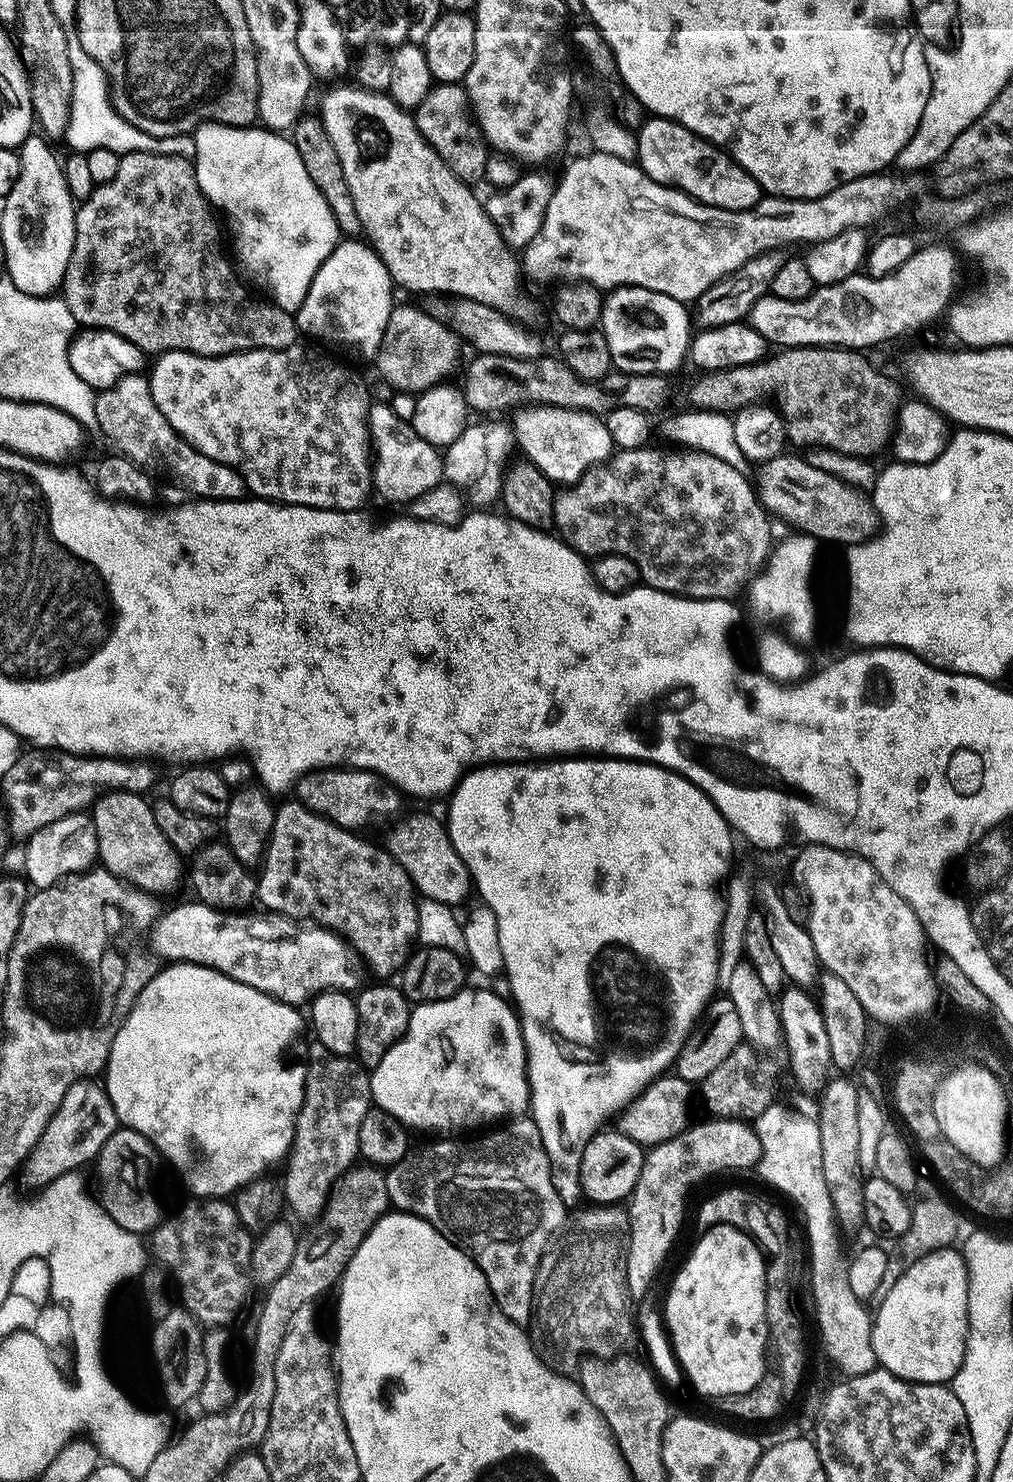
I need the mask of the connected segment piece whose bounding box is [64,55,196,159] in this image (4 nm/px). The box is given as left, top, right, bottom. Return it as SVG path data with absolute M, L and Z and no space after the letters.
M81 55L78 66L84 70L91 70L94 73L94 80L84 78L73 83L73 99L87 100L88 104L81 109L76 105L71 107L68 115L67 128L65 131L65 143L69 143L69 149L75 153L86 154L92 149L114 150L120 155L125 152L146 152L146 153L166 153L171 156L182 156L191 159L196 152L196 141L191 135L180 134L174 137L154 137L148 132L138 130L128 120L116 113L112 106L111 97L108 95L107 77L103 70L98 68L97 63L89 59L88 56Z

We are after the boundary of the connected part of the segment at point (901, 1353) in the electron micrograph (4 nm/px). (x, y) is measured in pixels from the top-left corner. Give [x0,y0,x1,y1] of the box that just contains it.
[872,1247,968,1385]

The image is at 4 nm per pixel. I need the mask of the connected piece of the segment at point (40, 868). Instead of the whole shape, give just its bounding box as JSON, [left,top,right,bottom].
[23,811,98,890]

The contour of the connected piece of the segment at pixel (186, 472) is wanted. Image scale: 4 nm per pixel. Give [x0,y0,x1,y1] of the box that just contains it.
[96,374,249,500]

